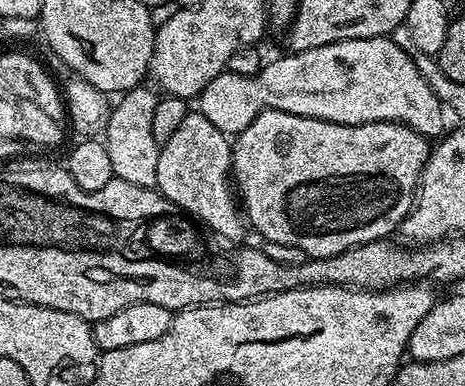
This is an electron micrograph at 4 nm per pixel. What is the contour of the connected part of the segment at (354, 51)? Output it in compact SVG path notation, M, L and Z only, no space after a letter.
M390 36L374 37L373 39L349 39L341 43L329 43L325 47L313 47L309 51L301 51L300 53L288 52L286 56L279 57L276 61L268 60L264 64L263 70L256 77L246 77L245 75L237 75L236 73L226 71L221 75L217 75L217 79L209 82L206 89L199 94L197 98L197 104L199 104L197 105L198 112L203 113L205 119L209 119L209 123L213 123L213 127L217 127L217 131L228 135L237 135L241 131L245 131L245 127L249 127L249 123L253 123L253 119L257 119L257 115L263 109L276 109L277 111L285 111L293 115L316 117L322 121L332 121L342 125L364 125L365 123L377 123L378 121L400 121L402 125L408 125L411 129L416 129L418 133L423 134L428 139L439 139L444 136L444 106L439 104L437 95L433 95L433 87L429 87L429 83L425 83L421 71L417 71L414 56L405 52L401 47L397 47L397 43Z

